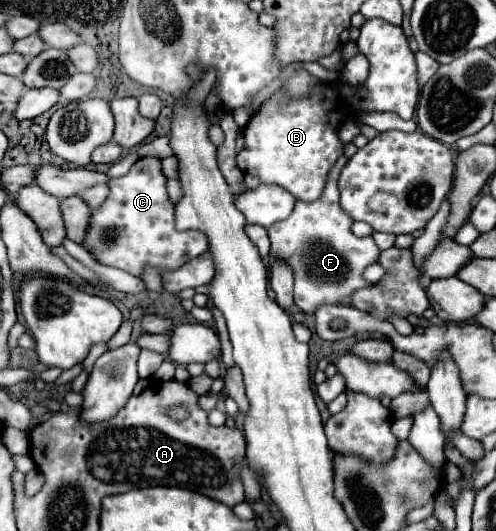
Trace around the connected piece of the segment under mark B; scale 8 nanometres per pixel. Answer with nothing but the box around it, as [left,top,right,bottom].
[238,19,418,201]

